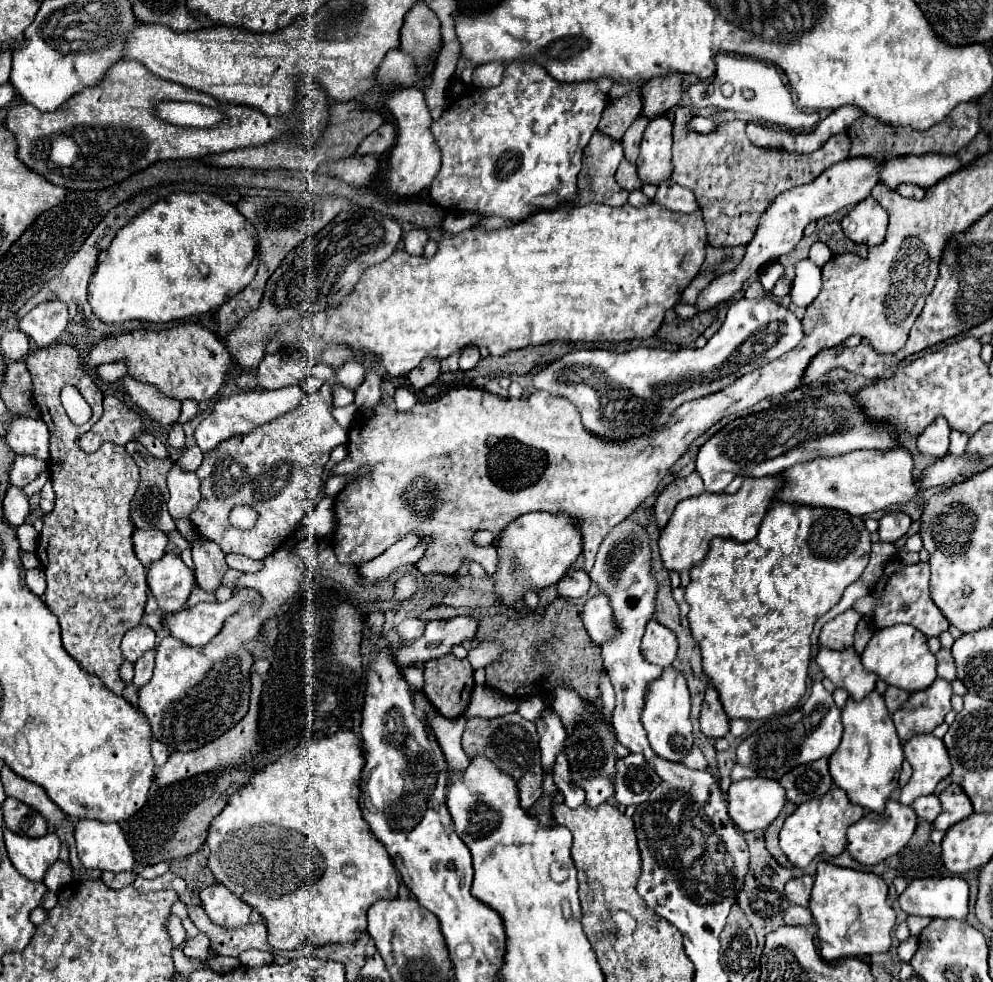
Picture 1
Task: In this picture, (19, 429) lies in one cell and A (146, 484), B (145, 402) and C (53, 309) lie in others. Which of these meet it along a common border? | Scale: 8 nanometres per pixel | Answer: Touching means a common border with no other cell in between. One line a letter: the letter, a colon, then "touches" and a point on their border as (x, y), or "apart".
A: apart
B: apart
C: apart

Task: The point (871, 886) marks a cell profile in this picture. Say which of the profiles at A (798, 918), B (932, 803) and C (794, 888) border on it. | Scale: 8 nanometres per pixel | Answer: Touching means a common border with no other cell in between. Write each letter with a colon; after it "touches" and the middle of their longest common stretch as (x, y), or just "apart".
A: touches (811, 913)
B: apart
C: touches (811, 892)

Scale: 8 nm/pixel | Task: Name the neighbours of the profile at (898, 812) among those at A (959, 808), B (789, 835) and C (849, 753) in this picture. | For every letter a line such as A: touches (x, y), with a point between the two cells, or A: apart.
A: apart
B: touches (849, 827)
C: touches (884, 807)

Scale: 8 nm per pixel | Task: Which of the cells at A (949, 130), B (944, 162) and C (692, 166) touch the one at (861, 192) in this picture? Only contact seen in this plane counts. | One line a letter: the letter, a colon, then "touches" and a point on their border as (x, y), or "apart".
A: touches (867, 156)
B: touches (879, 171)
C: touches (789, 190)

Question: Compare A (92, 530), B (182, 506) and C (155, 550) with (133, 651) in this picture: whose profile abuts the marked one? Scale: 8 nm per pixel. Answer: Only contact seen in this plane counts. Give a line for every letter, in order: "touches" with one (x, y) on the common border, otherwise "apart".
A: touches (121, 639)
B: apart
C: apart

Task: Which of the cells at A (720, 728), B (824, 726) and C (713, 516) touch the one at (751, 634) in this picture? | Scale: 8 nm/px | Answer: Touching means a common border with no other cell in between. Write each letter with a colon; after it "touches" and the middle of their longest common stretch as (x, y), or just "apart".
A: touches (720, 701)
B: touches (780, 713)
C: touches (733, 538)

